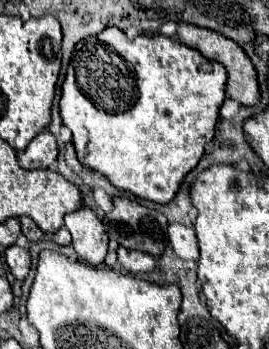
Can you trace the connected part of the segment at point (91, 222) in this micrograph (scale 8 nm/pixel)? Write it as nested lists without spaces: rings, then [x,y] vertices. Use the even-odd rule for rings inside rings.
[[[82,206],[64,216],[64,226],[72,234],[72,246],[80,260],[90,266],[100,266],[108,252],[108,236],[100,218]]]

